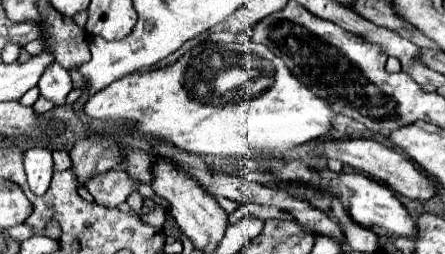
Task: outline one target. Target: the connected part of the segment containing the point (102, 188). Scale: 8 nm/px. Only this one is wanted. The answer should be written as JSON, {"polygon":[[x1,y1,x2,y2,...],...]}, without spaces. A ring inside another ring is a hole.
{"polygon":[[110,170,96,178,90,178,86,182,86,188,94,196,94,200,106,208,116,208,120,202,124,202,132,190,138,190,142,196,150,198,148,186,138,186,138,182,132,182,124,170]]}

